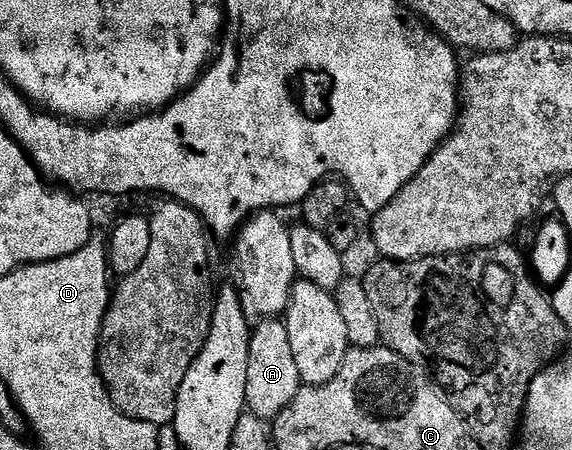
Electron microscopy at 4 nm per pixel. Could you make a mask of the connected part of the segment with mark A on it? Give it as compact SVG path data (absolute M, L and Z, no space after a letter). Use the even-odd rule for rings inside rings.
M264 318L259 323L252 328L250 354L246 362L246 408L260 420L271 422L278 414L282 414L282 410L286 410L286 406L290 406L290 402L294 402L302 383L285 321Z

